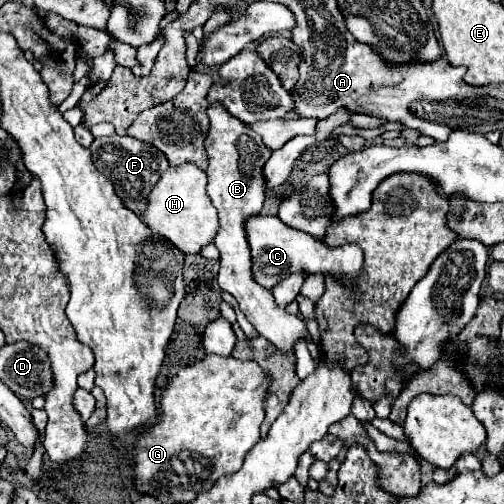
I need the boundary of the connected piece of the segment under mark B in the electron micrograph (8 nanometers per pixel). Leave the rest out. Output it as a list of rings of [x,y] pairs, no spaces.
[[[211,105],[207,115],[211,119],[209,135],[205,139],[205,151],[209,157],[207,195],[213,203],[217,203],[219,211],[219,229],[213,241],[221,253],[217,283],[223,291],[229,291],[237,299],[241,313],[253,323],[259,335],[269,339],[269,343],[281,353],[293,353],[297,341],[313,341],[313,337],[299,317],[277,307],[273,293],[253,281],[249,247],[245,245],[245,229],[241,229],[241,221],[253,213],[259,213],[263,207],[265,181],[261,177],[261,165],[271,157],[271,151],[257,133],[247,129],[245,123],[235,121],[235,117],[229,117],[219,105]]]

